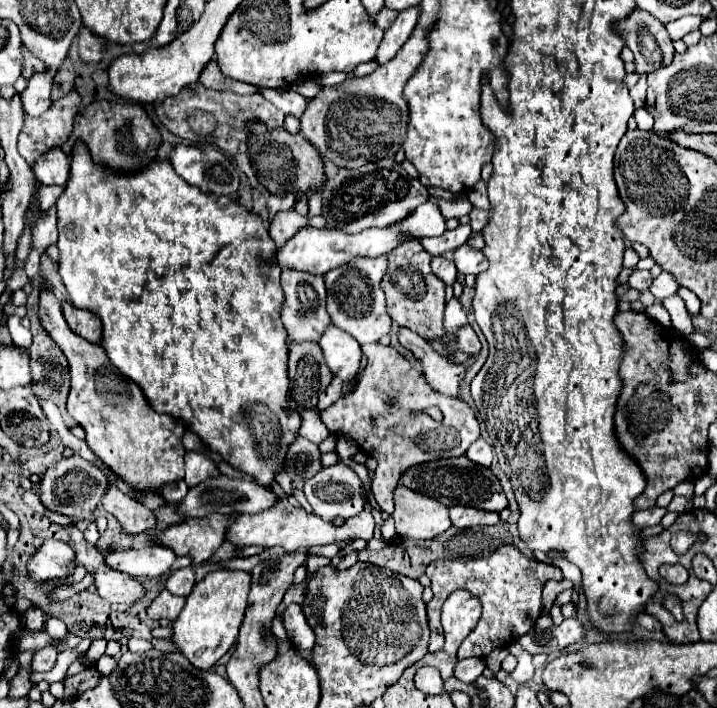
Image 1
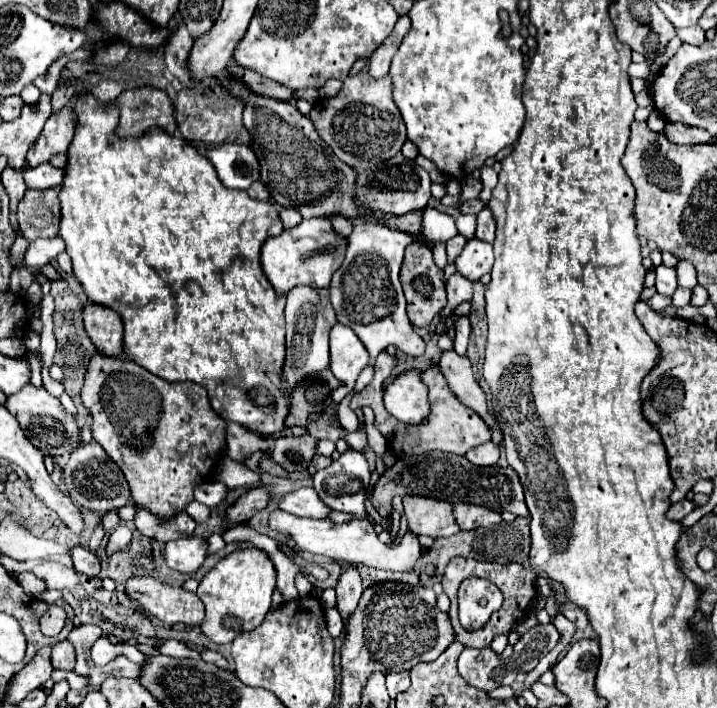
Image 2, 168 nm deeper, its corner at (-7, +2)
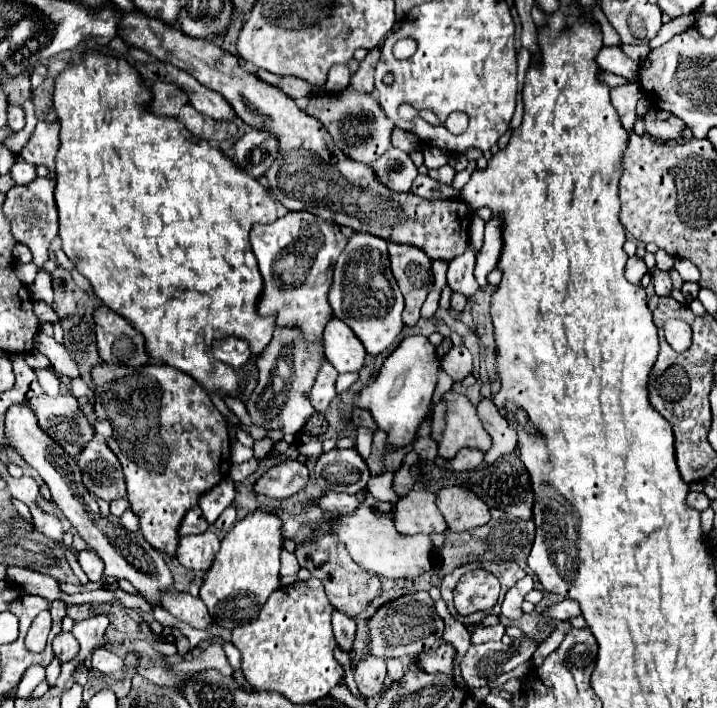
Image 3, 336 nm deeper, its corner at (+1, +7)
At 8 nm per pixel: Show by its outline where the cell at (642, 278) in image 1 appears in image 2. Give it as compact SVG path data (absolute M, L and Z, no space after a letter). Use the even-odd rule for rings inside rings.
M666 265L656 267L656 291L660 295L672 297L672 293L676 291L676 269L670 269Z

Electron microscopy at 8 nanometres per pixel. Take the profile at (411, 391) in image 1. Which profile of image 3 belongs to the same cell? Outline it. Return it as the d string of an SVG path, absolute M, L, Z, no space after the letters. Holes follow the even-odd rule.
M446 392L444 398L446 402L446 430L444 436L438 444L438 454L444 458L454 458L460 448L478 448L478 450L490 450L492 438L484 430L476 406L462 394L456 392Z

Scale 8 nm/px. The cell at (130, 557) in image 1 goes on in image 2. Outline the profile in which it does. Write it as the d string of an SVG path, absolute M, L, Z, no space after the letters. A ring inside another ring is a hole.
M186 537L166 543L164 561L170 569L194 573L206 559L206 541L200 537Z

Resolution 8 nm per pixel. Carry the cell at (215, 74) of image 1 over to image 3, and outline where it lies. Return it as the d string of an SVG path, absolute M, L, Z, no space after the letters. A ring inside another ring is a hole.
M260 70L258 72L258 78L284 90L284 94L288 94L292 100L298 100L298 98L304 98L312 92L312 86L304 80L298 80L298 78L292 78L292 76L276 76L276 74L270 74L266 70Z

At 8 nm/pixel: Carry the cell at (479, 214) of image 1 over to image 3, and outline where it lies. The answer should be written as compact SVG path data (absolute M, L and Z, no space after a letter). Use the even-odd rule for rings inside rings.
M418 176L412 184L412 192L422 196L422 198L458 198L458 190L454 190L448 184L440 184L436 180L432 180L430 176Z

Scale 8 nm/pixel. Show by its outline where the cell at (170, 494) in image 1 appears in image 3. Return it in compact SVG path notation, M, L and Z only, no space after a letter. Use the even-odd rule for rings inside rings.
M230 478L222 480L216 488L212 488L210 492L200 496L200 508L204 512L204 518L214 524L218 520L218 516L226 510L226 506L232 504L234 500L234 482Z

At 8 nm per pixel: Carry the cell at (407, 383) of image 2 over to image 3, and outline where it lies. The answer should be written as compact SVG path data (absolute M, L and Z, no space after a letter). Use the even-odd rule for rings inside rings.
M406 336L400 346L386 358L374 382L368 382L358 390L354 406L368 410L376 422L376 428L386 432L386 450L398 450L408 446L420 428L420 424L432 414L432 396L440 374L440 360L436 346L426 336Z

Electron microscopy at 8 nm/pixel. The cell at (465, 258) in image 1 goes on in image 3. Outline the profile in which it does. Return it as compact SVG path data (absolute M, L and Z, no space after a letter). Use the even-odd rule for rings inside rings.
M468 246L464 254L448 262L448 284L452 292L458 292L470 298L480 288L474 278L474 264L476 264L476 254L472 246Z

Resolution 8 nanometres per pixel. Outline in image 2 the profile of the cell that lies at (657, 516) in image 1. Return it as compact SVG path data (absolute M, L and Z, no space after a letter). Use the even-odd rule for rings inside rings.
M684 499L684 501L680 501L680 503L674 503L674 505L670 507L670 511L666 513L666 517L668 517L668 519L674 519L674 521L680 521L680 519L686 517L692 509L694 509L694 503L688 501L688 499Z

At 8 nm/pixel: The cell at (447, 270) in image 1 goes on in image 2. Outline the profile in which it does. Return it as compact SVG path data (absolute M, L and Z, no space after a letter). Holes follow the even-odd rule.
M456 271L456 273L452 273L452 275L448 277L448 281L446 281L446 293L448 302L444 311L442 311L436 327L436 334L438 336L445 330L445 320L447 316L458 307L462 301L470 301L470 299L472 299L472 283L470 283L466 277L458 275L458 271Z

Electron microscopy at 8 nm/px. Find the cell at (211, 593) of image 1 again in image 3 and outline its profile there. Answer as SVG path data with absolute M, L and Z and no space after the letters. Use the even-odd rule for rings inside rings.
M252 510L222 540L212 568L200 588L200 598L208 606L214 622L226 628L242 626L258 618L268 596L280 586L280 552L284 544L282 520L266 510Z

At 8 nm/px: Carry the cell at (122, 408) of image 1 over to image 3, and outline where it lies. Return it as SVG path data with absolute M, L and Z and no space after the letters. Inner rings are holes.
M148 364L148 366L142 366L142 368L128 368L128 366L96 366L92 370L92 376L94 376L94 382L96 382L96 404L94 404L94 410L96 410L96 416L98 416L98 422L94 424L96 428L96 434L102 436L106 440L106 444L114 450L114 454L118 456L122 468L124 468L124 476L126 476L126 488L128 488L128 500L130 500L130 508L134 514L138 514L140 518L140 530L144 534L144 538L158 550L158 552L164 552L168 554L170 558L176 558L176 550L178 550L178 542L180 542L180 536L178 536L178 526L182 522L182 518L186 516L186 512L194 506L198 506L198 498L202 494L206 494L206 490L212 490L222 478L226 478L228 470L230 470L230 438L228 438L228 426L226 426L226 420L224 416L216 410L216 406L212 404L208 392L194 380L190 378L186 372L182 370L176 370L172 366L164 366L164 364Z

